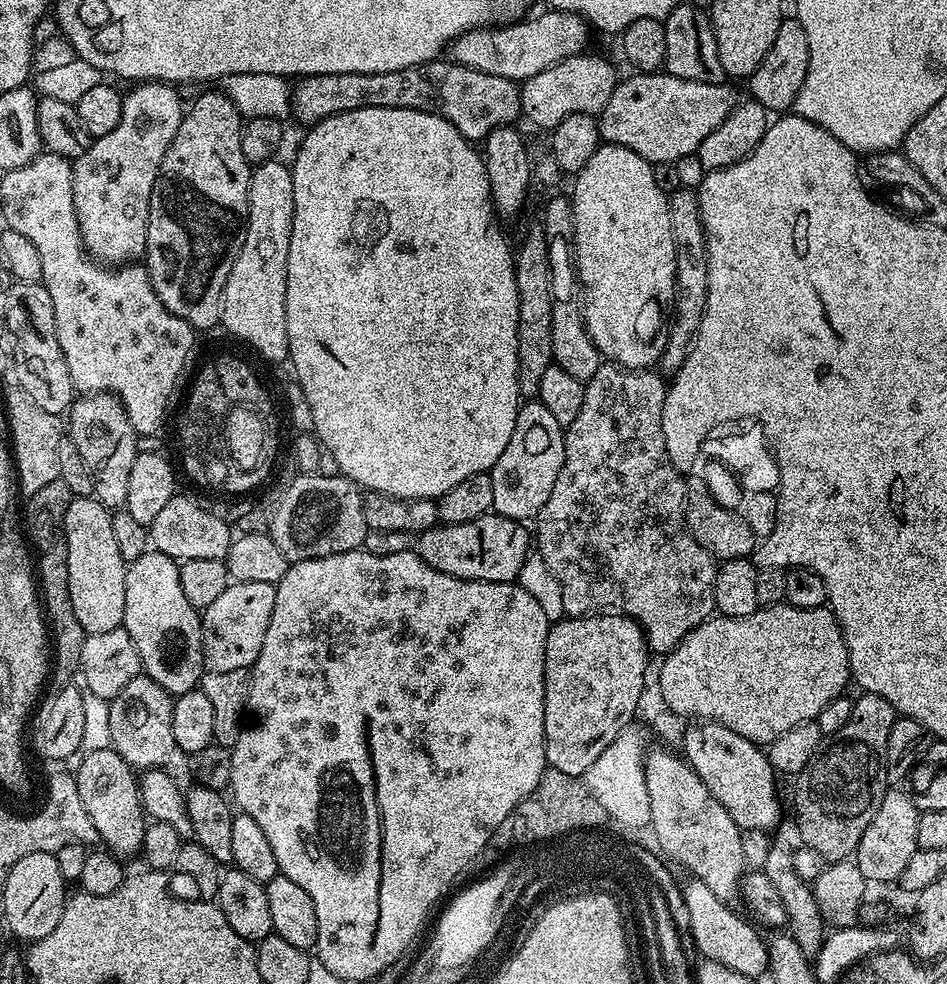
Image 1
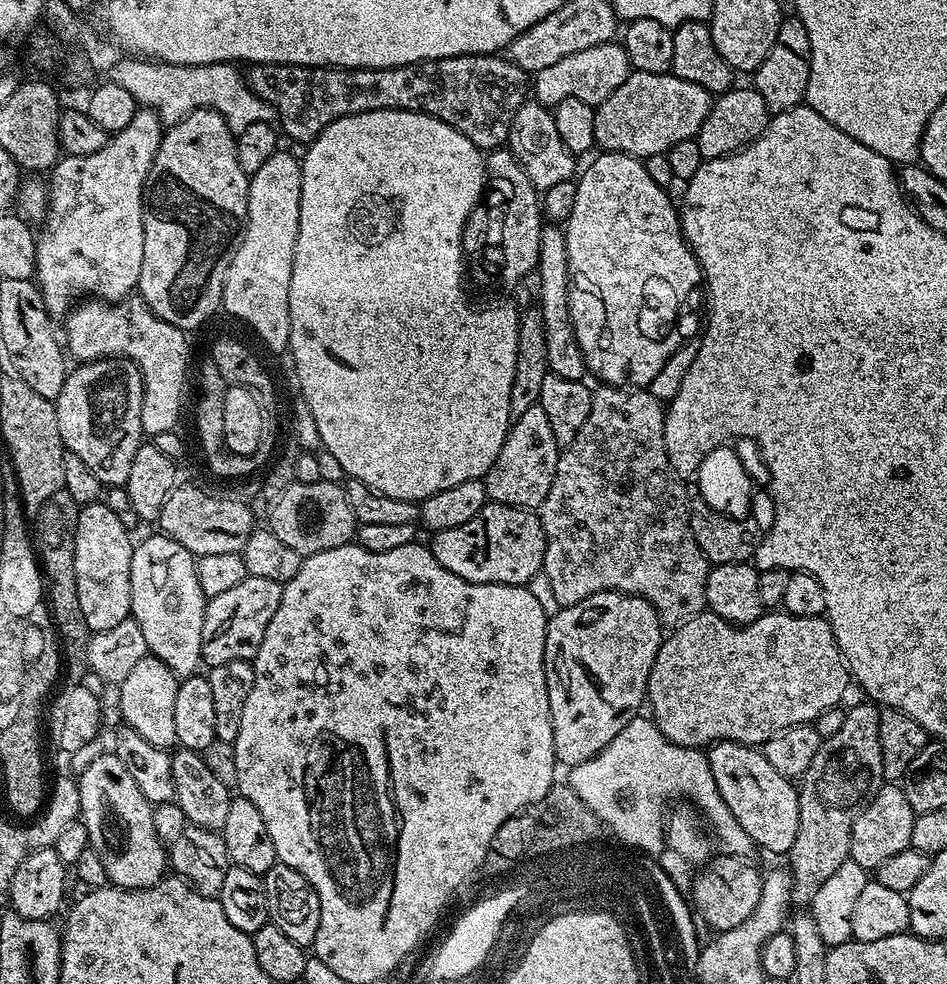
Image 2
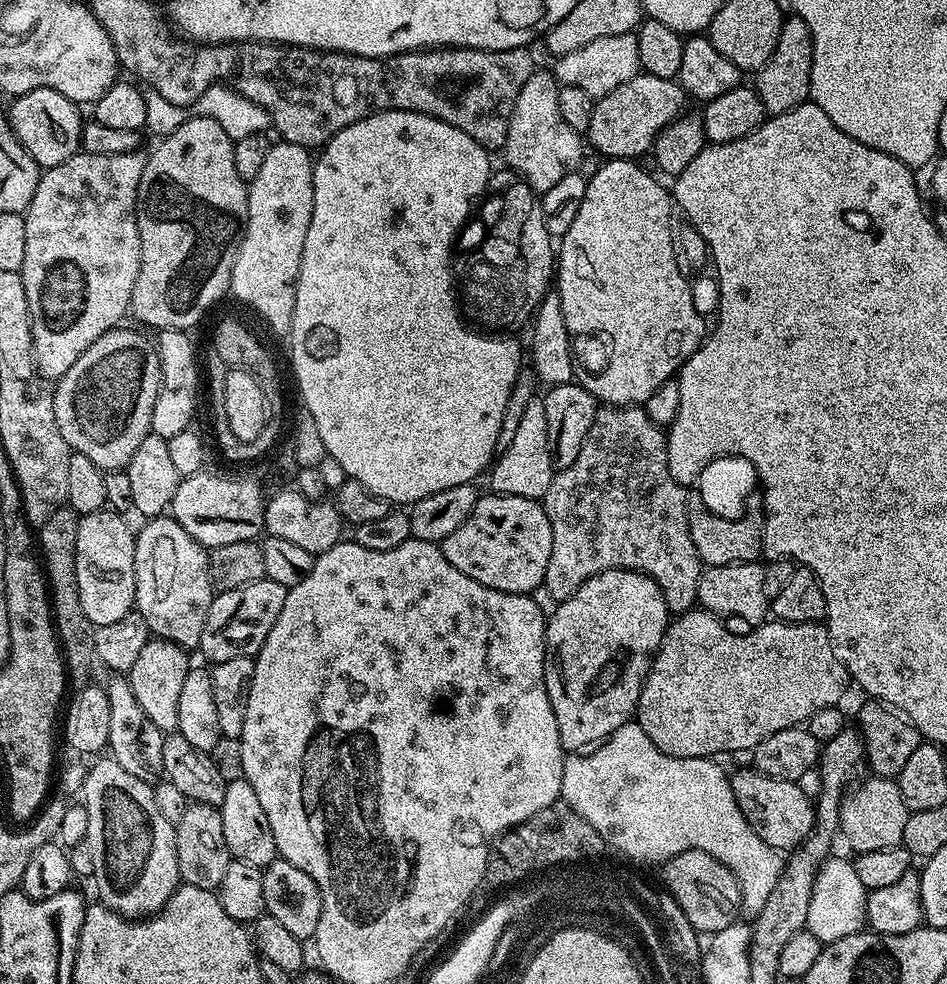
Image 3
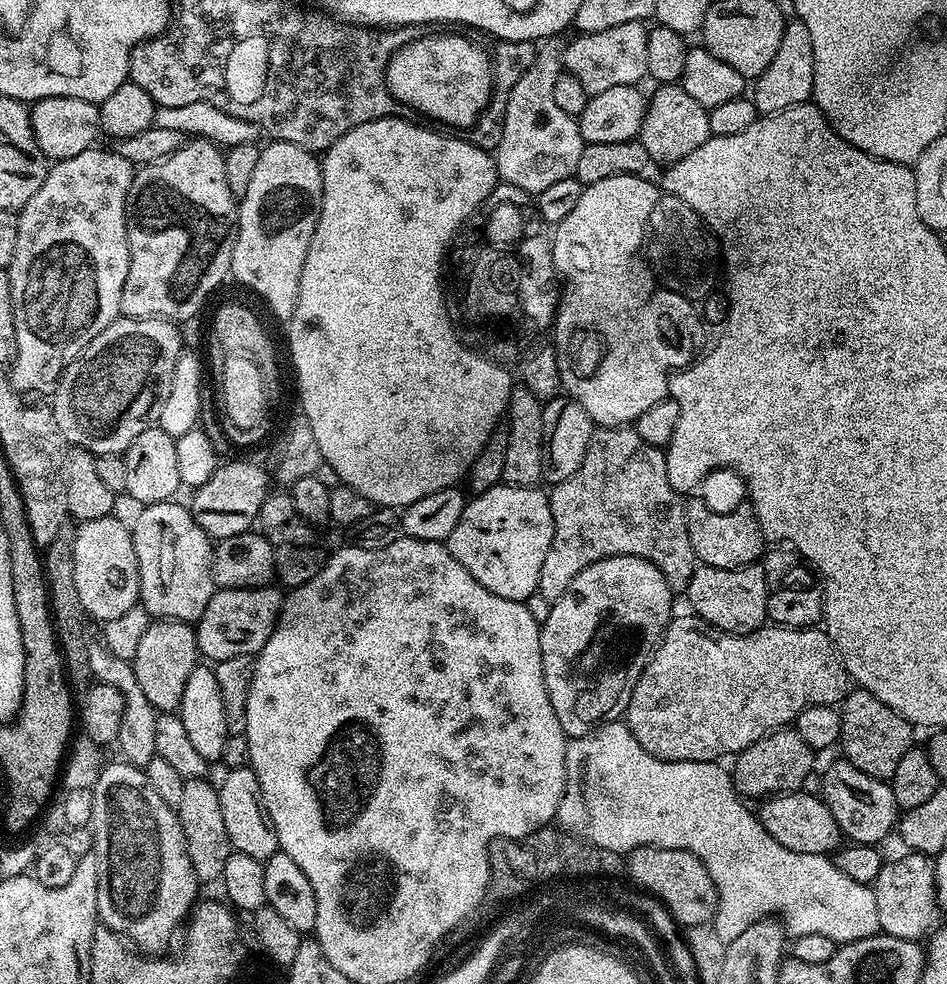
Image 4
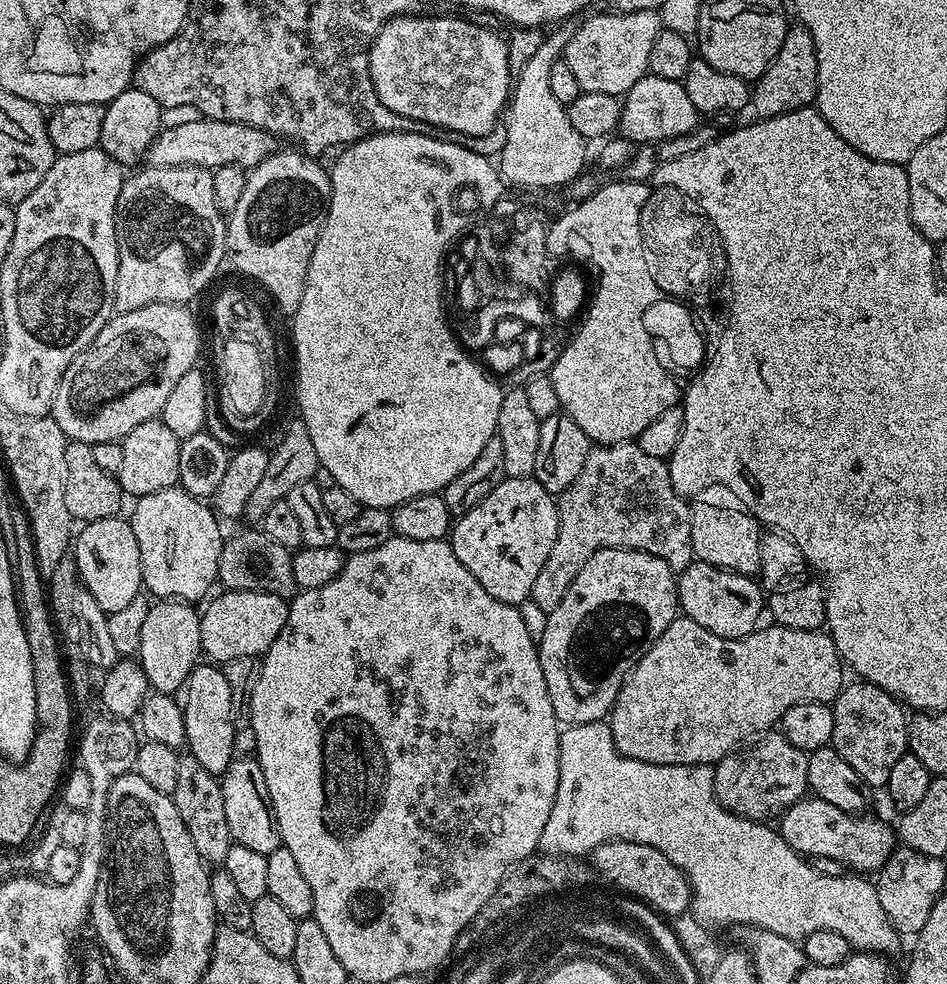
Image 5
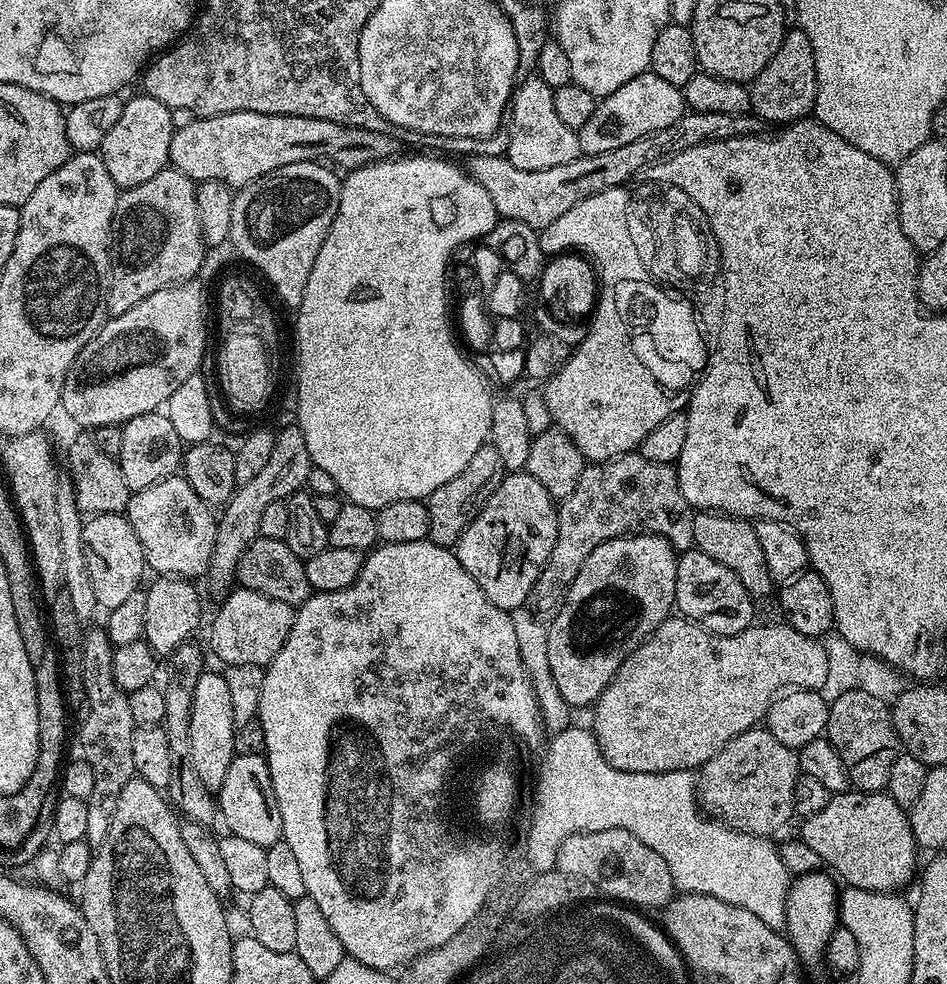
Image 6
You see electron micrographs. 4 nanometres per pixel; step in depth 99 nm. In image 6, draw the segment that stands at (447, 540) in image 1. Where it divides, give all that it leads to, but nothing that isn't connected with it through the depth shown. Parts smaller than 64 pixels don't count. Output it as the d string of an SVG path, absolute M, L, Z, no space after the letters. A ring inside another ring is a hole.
M521 470L505 475L504 481L490 494L486 506L482 506L480 513L460 535L460 541L454 545L458 562L462 562L466 574L470 574L470 578L474 578L478 586L482 586L482 594L486 594L486 598L490 598L494 606L511 610L527 605L530 590L556 545L557 511L557 501L550 494L546 494L546 490L542 490L540 483L527 470Z

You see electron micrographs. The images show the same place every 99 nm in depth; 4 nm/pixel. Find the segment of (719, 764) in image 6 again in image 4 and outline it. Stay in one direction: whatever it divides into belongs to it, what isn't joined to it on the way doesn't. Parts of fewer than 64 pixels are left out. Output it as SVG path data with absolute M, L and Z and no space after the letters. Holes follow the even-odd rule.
M777 730L758 738L758 742L742 750L731 765L732 787L741 797L771 798L781 792L794 792L805 787L804 779L812 772L814 750L794 730Z

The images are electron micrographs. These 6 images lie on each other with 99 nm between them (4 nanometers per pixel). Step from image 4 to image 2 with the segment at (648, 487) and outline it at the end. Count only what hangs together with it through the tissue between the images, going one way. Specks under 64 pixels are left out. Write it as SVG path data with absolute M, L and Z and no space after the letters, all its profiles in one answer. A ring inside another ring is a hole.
M611 386L597 387L592 394L590 402L590 414L586 422L582 422L582 430L561 451L558 458L558 466L554 474L554 482L550 482L550 494L541 502L538 515L542 522L542 530L546 538L546 554L542 574L550 582L554 590L554 598L558 598L561 608L574 606L582 602L582 598L590 598L590 594L599 592L631 592L633 596L641 596L654 606L654 610L660 616L661 625L679 626L686 623L690 618L699 616L706 608L706 578L710 567L708 560L702 554L694 534L690 530L688 521L688 498L689 493L684 492L681 481L673 472L668 461L668 451L664 441L664 414L666 408L661 400L654 398L647 388L614 388Z

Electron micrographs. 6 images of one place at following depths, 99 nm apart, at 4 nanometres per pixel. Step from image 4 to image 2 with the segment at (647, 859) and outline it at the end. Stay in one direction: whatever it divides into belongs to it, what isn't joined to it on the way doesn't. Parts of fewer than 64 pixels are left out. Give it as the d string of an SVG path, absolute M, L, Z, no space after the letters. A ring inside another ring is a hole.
M716 854L693 878L690 903L695 915L703 923L705 920L712 927L713 933L725 932L741 922L746 922L746 918L750 918L750 914L753 913L754 906L758 906L763 886L762 872L761 869L756 869L752 862L751 859L742 856Z

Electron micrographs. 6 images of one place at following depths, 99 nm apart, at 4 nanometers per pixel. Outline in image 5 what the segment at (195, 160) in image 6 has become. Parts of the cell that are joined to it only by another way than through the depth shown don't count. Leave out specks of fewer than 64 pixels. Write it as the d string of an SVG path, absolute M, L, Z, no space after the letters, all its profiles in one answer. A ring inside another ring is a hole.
M202 118L198 122L182 122L182 126L161 127L160 133L148 147L147 163L153 168L170 166L198 166L215 170L234 166L251 170L277 151L278 140L271 132L229 120Z

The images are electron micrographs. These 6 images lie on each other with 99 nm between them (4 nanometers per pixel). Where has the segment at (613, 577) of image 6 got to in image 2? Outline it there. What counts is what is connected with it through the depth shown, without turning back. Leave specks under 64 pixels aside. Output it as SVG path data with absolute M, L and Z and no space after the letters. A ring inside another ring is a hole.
M631 592L590 594L590 598L582 598L574 606L560 607L548 618L544 669L550 694L554 754L561 765L581 764L594 758L645 707L650 670L665 635L654 606Z

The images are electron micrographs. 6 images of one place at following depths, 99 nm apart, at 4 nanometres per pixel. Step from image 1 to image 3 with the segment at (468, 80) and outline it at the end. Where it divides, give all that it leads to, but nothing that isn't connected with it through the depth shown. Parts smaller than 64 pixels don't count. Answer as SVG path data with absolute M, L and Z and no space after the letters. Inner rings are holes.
M256 44L256 60L244 68L244 76L252 80L246 87L246 94L262 110L272 116L272 128L280 131L285 141L309 150L319 149L328 139L346 126L358 122L375 112L402 110L414 114L426 114L438 118L474 138L483 148L503 149L506 134L510 130L510 114L514 114L514 102L518 102L518 90L526 86L526 78L534 70L532 56L527 47L511 48L505 52L487 54L465 54L460 50L417 50L401 52L383 60L367 60L365 56L351 56L345 52L318 52L311 48L289 48L275 44ZM443 80L476 80L460 100L455 100L446 89L440 88Z

